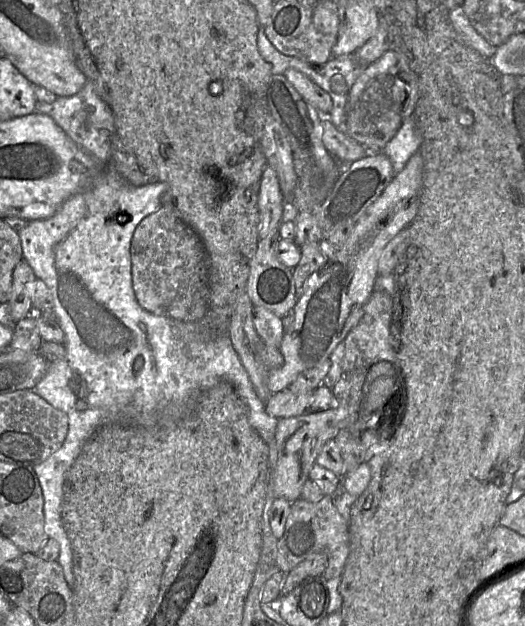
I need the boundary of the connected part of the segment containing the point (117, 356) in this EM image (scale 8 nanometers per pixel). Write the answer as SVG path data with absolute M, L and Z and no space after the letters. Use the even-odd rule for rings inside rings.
M87 81L76 95L57 97L52 103L36 101L35 112L51 117L95 163L98 163L98 174L86 190L70 197L50 218L29 221L18 233L23 259L33 269L36 278L43 281L52 292L54 317L66 336L64 359L49 363L45 376L33 391L55 409L67 414L68 432L62 446L46 460L33 466L33 470L39 479L44 498L44 529L49 538L59 543L58 563L72 589L72 548L62 522L63 483L65 474L98 429L111 424L153 425L163 414L166 404L189 405L191 412L200 393L221 381L227 381L234 386L247 407L250 425L268 448L275 442L278 419L266 413L265 402L257 395L226 332L211 334L198 321L180 322L166 316L153 315L137 302L132 287L131 239L137 225L162 206L167 186L160 182L133 186L115 170L111 163L114 116L107 103L98 95L94 84ZM72 381L80 384L78 394L70 386Z

